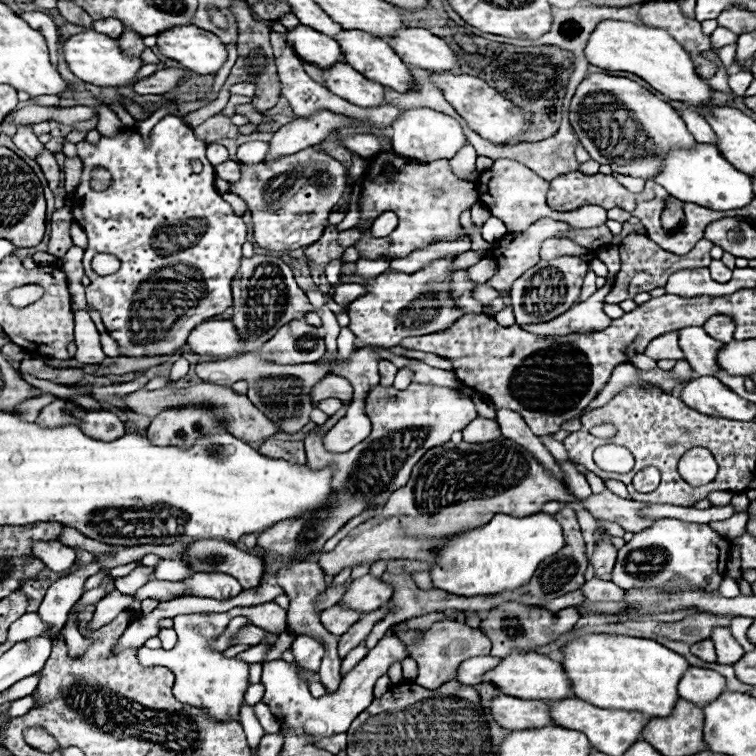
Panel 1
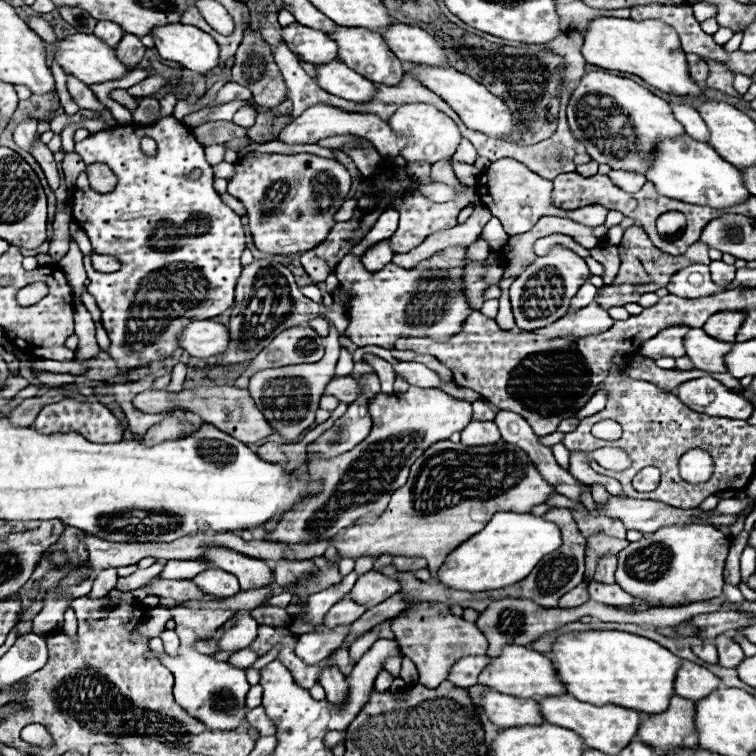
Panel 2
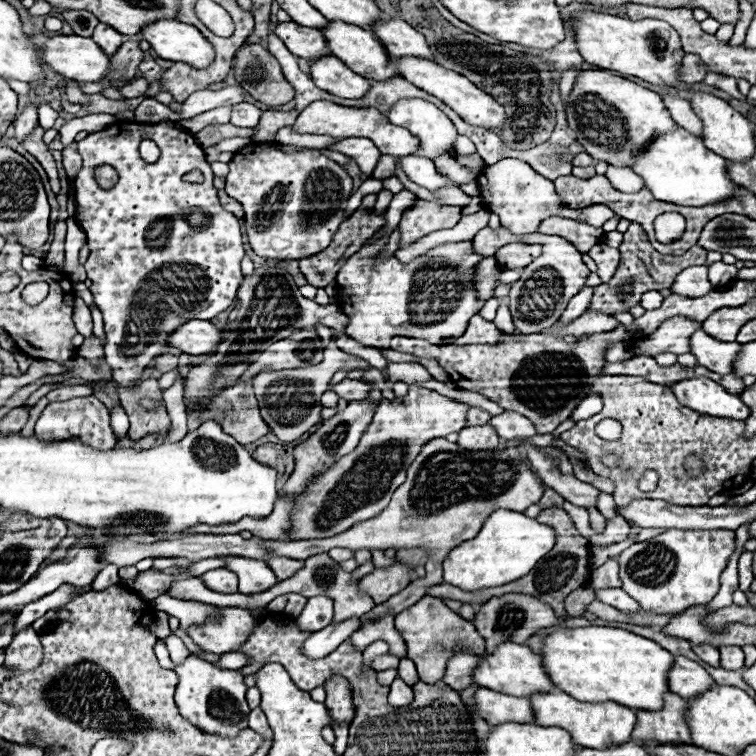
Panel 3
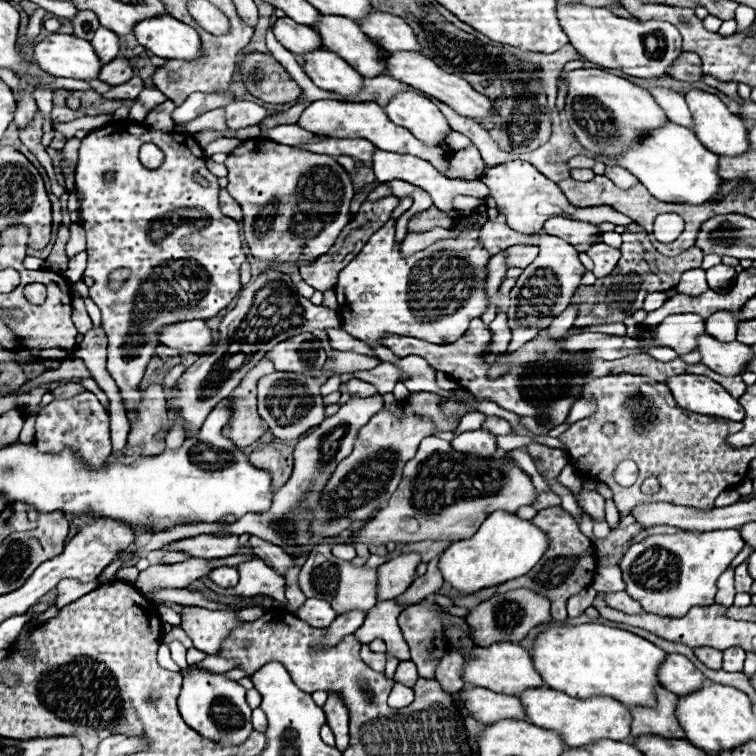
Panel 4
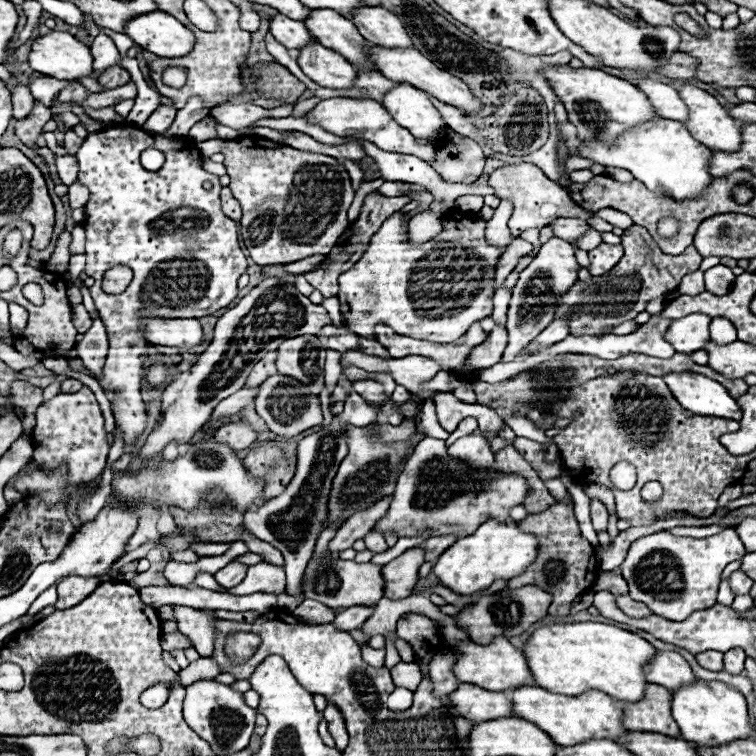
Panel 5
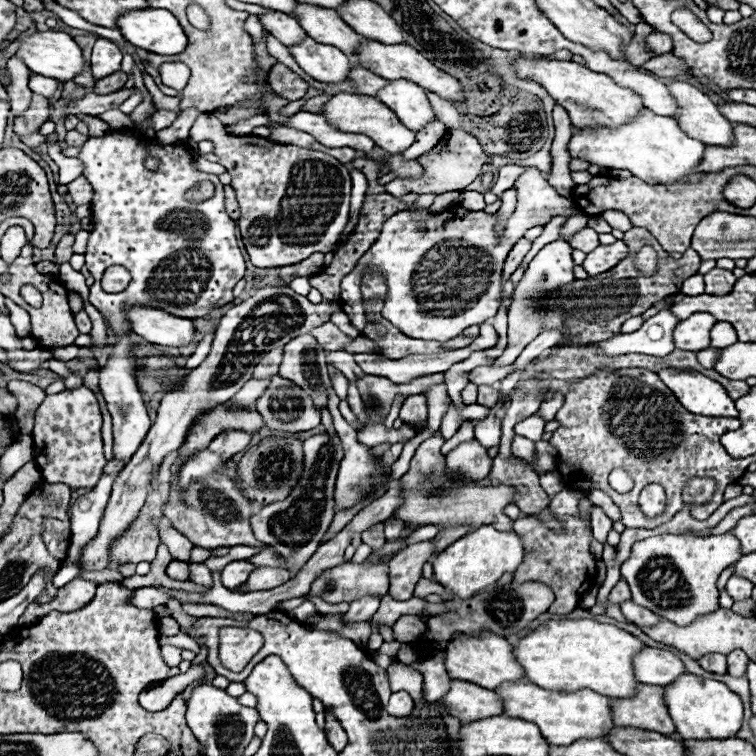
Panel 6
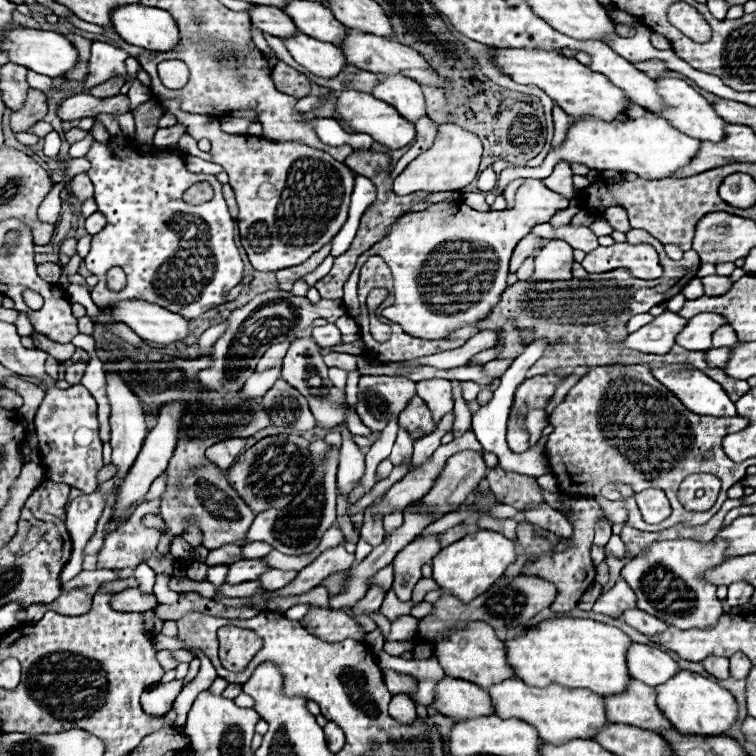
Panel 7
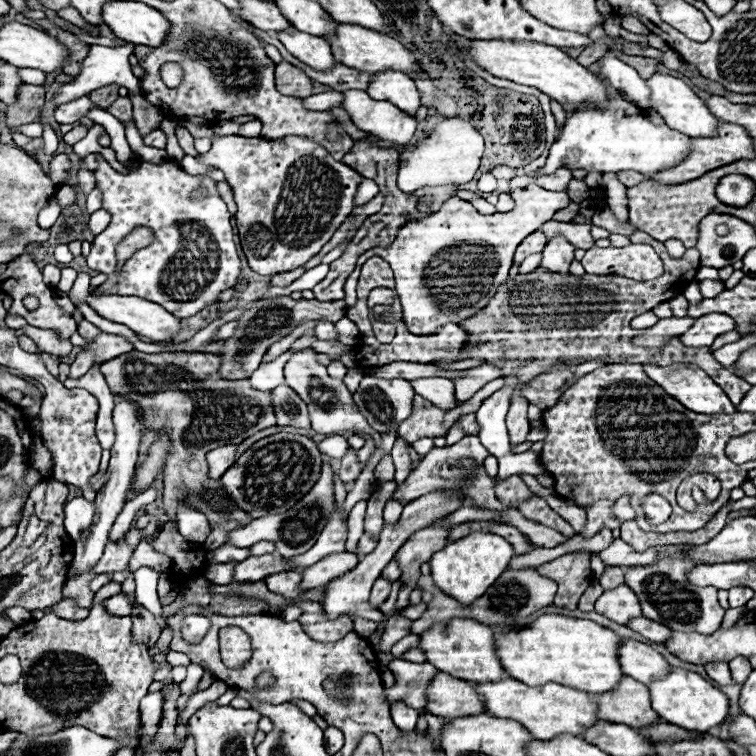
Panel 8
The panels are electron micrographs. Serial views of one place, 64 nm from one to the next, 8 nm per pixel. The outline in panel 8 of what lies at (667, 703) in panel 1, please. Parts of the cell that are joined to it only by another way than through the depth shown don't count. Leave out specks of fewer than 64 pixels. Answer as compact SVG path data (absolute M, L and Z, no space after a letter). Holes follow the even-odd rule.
M544 614L518 632L504 632L496 640L496 656L504 672L528 686L556 682L574 690L598 694L616 686L622 678L616 650L620 636L592 620L568 618L560 614Z

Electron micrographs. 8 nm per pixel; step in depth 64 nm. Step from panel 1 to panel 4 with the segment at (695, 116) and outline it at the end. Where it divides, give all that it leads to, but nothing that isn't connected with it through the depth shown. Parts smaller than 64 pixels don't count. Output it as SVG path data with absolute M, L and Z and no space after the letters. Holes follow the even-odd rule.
M648 86L646 90L654 96L658 106L666 112L670 122L676 122L680 126L692 128L692 114L690 114L688 104L686 104L682 94L670 90L670 88L664 88L664 86Z

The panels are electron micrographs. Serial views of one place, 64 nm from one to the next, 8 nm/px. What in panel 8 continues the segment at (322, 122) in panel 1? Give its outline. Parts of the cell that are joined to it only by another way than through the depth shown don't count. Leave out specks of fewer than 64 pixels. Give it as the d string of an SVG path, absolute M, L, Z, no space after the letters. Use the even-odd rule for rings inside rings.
M346 90L344 110L360 130L394 144L408 144L418 124L416 116L398 110L390 102L374 102L366 90Z

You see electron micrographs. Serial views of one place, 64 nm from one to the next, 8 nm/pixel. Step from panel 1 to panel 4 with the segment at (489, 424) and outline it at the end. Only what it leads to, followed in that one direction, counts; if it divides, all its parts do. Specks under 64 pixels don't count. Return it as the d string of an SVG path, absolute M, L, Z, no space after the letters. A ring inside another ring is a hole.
M484 430L464 432L452 440L452 450L480 456L480 458L492 458L496 452L496 436L492 436Z

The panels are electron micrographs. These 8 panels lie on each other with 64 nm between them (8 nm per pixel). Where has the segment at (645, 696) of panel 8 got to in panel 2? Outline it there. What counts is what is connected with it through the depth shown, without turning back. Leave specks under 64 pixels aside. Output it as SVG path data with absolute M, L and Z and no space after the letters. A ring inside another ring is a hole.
M674 694L666 712L642 714L638 738L640 742L660 748L662 752L674 748L698 748L698 734L694 728L694 702Z

